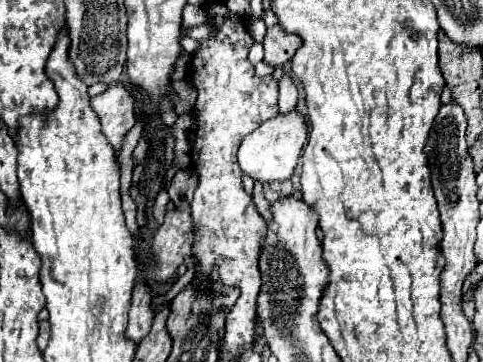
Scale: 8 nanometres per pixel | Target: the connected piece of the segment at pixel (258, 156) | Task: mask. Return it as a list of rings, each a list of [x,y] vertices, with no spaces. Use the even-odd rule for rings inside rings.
[[[291,111],[289,115],[277,115],[269,121],[265,121],[261,127],[257,127],[253,133],[249,133],[241,147],[239,147],[239,165],[245,175],[249,175],[253,181],[261,183],[273,183],[273,181],[287,181],[291,179],[297,159],[301,155],[301,149],[307,139],[307,125],[303,117],[297,111]]]

